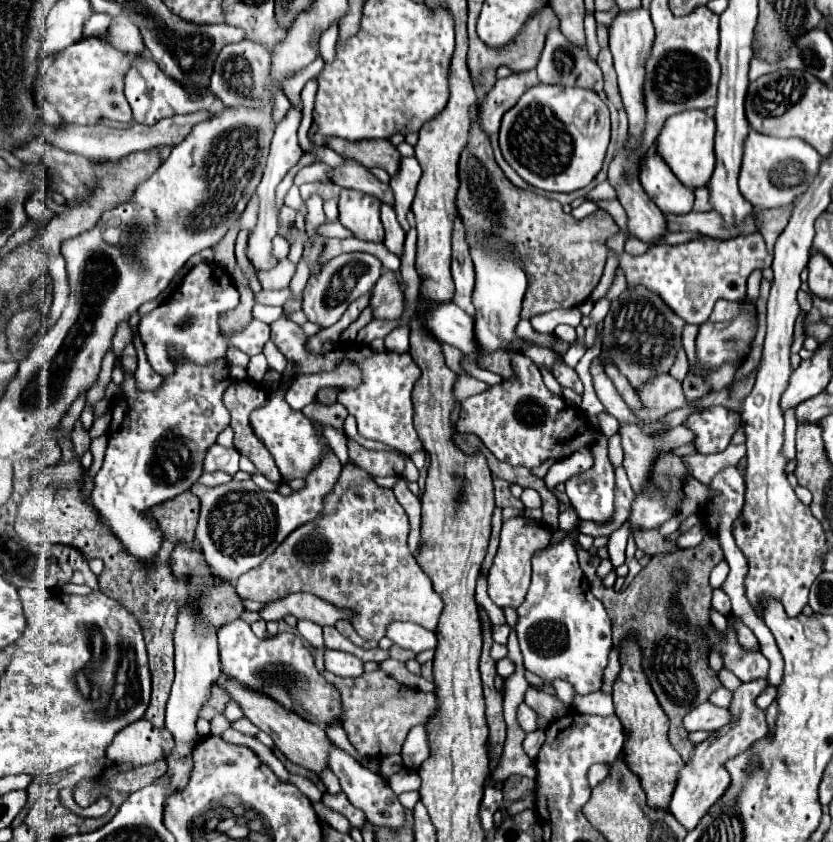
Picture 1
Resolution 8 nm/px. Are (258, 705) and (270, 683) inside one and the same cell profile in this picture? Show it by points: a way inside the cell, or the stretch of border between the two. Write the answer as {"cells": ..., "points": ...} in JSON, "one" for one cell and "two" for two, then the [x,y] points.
{"cells":"two","points":[[228,679],[239,682],[247,689],[260,692],[265,697],[273,698],[280,706],[283,706],[290,712],[295,712],[298,716]]}

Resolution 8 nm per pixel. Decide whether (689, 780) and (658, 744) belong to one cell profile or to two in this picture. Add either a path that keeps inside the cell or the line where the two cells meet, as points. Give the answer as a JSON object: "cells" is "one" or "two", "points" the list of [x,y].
{"cells":"two","points":[[669,811],[669,803],[671,802],[673,791],[676,789],[677,779],[679,778],[681,767],[683,767],[685,763]]}

